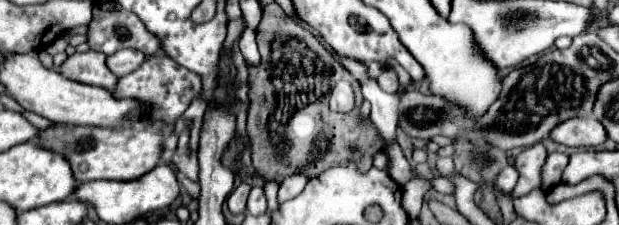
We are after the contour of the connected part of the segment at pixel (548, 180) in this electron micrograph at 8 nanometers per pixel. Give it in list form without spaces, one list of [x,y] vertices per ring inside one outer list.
[[[554,152],[554,154],[548,154],[544,166],[542,166],[542,182],[540,182],[540,190],[550,190],[554,188],[556,184],[560,184],[562,180],[562,170],[564,166],[568,164],[568,156],[566,154],[560,154],[560,152]]]

